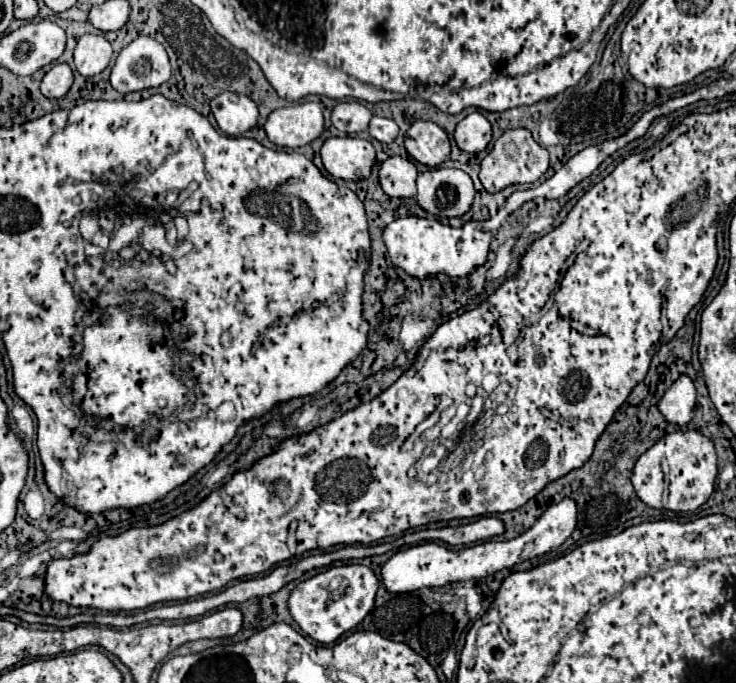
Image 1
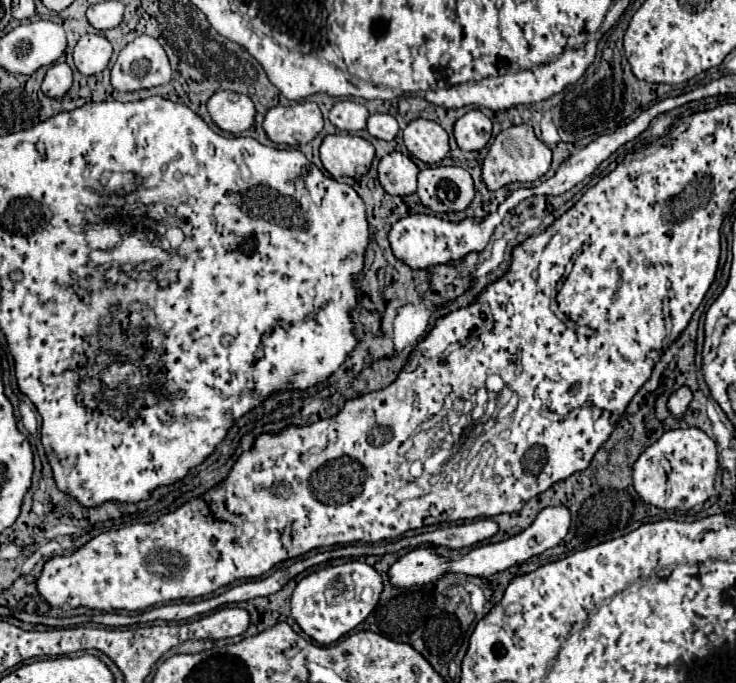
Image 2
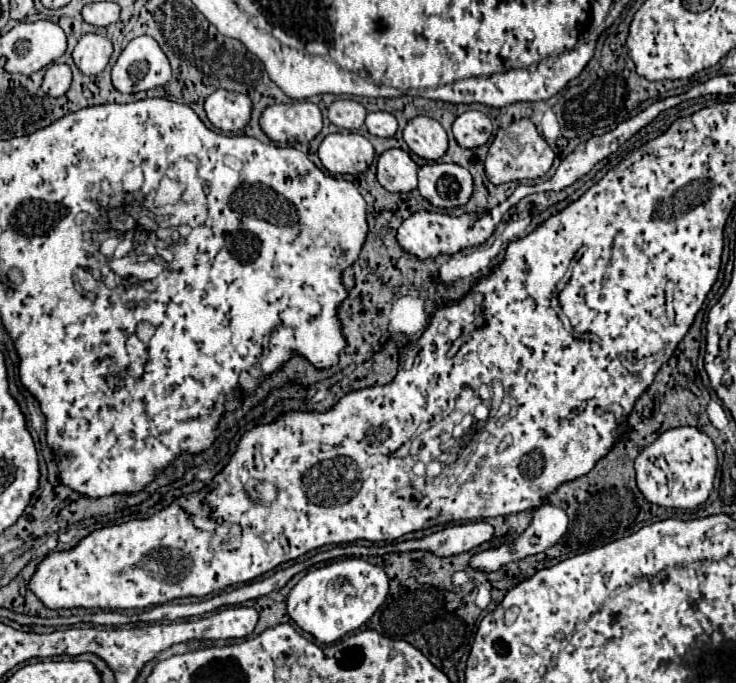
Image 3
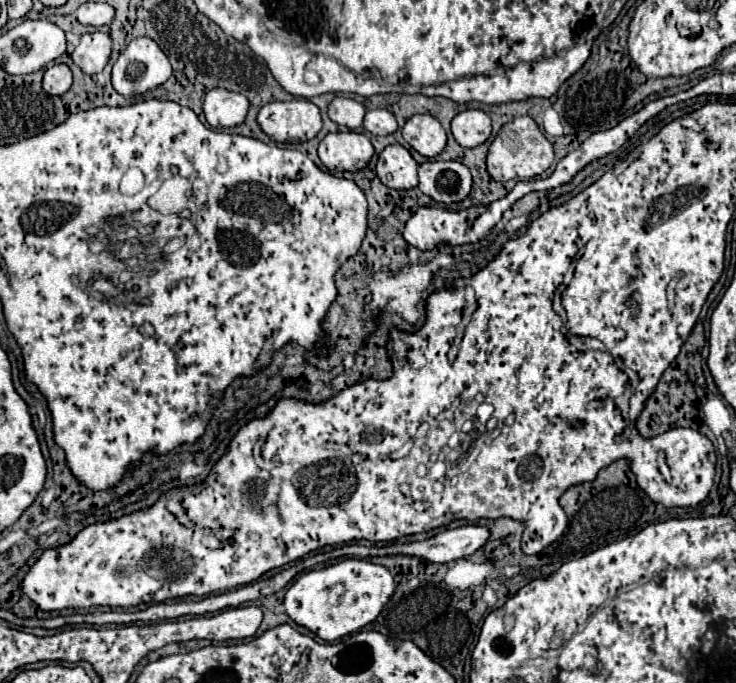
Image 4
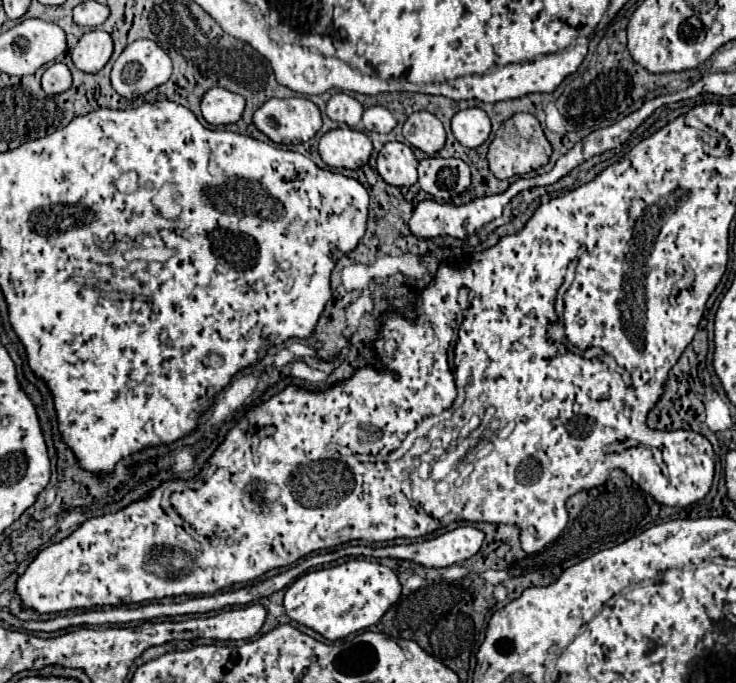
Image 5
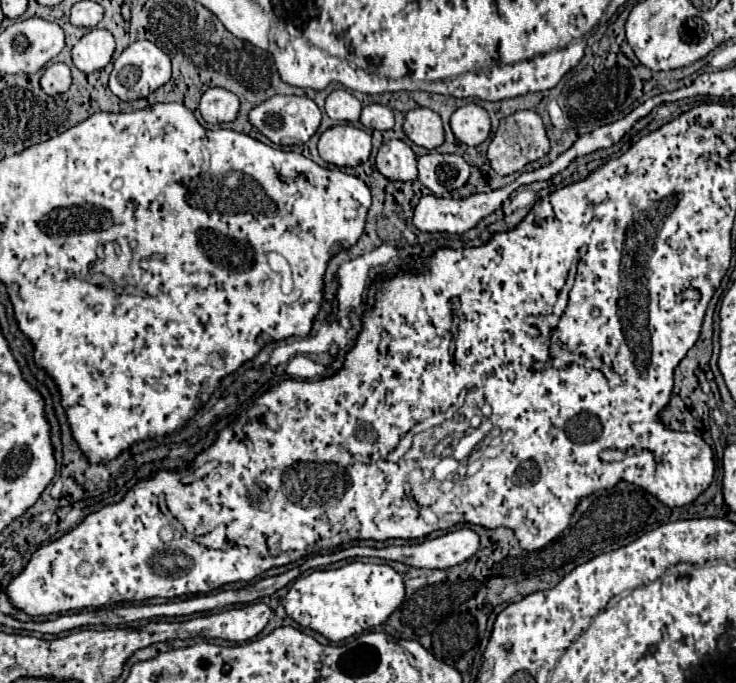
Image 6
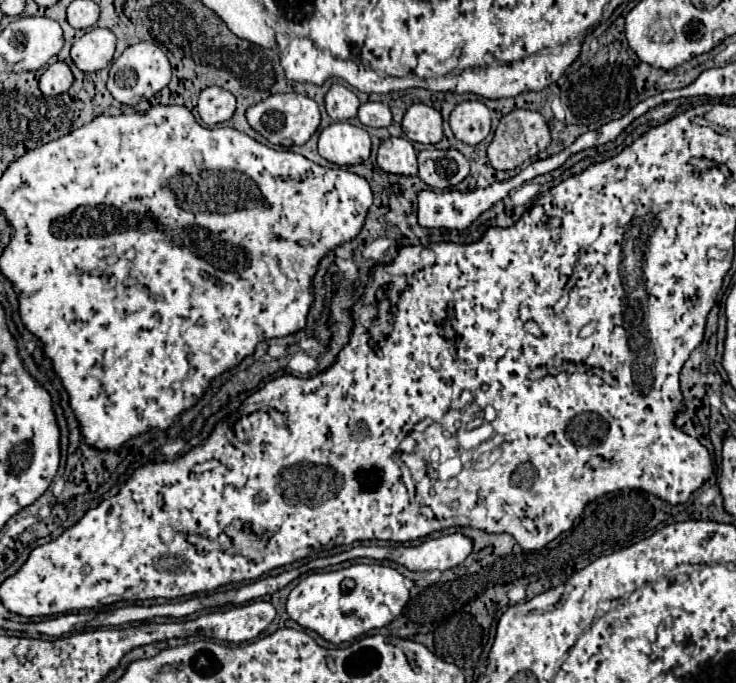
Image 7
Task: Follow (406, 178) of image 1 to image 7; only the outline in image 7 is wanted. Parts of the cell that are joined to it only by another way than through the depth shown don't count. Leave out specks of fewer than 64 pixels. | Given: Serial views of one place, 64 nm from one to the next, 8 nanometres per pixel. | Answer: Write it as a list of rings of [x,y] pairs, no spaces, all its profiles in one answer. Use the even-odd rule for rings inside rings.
[[[388,138],[378,148],[378,166],[386,174],[416,176],[416,150],[406,138]]]

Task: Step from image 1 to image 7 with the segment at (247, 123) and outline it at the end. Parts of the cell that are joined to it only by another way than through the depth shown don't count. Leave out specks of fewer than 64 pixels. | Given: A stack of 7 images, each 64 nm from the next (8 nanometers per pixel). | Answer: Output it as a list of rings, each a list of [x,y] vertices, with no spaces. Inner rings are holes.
[[[208,86],[200,94],[198,112],[200,112],[200,118],[210,126],[230,120],[234,116],[234,110],[236,110],[236,98],[224,88]]]

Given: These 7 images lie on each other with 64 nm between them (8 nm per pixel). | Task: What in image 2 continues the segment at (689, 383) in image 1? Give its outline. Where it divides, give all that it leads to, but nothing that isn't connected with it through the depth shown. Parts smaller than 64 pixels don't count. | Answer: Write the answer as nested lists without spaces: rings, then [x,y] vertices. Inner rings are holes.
[[[680,386],[678,390],[674,390],[666,402],[668,406],[668,412],[674,416],[674,418],[682,418],[684,412],[688,410],[692,402],[692,390],[688,386]]]

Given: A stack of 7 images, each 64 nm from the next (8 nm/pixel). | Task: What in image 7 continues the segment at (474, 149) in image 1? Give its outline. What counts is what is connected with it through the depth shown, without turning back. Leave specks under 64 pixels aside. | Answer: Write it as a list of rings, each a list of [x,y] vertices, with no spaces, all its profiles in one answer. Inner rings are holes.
[[[478,100],[462,102],[450,114],[450,128],[460,142],[480,144],[490,134],[490,112]]]

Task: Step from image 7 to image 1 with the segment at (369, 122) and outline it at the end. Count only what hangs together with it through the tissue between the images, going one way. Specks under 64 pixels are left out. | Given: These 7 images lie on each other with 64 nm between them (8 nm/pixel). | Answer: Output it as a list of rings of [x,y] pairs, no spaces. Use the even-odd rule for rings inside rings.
[[[374,116],[370,120],[370,134],[384,144],[390,144],[396,140],[398,136],[398,124],[390,118],[382,118],[382,116]]]

